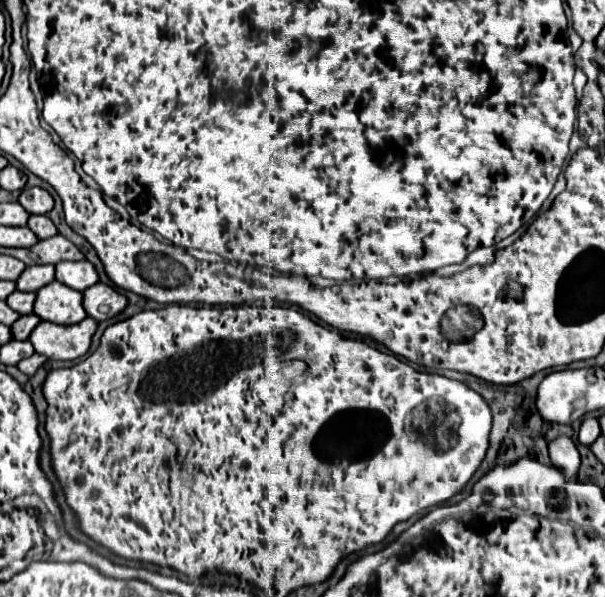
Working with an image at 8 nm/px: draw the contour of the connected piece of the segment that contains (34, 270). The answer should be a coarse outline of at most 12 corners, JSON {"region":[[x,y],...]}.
{"region":[[32,265],[20,275],[18,291],[38,291],[54,281],[54,265]]}

